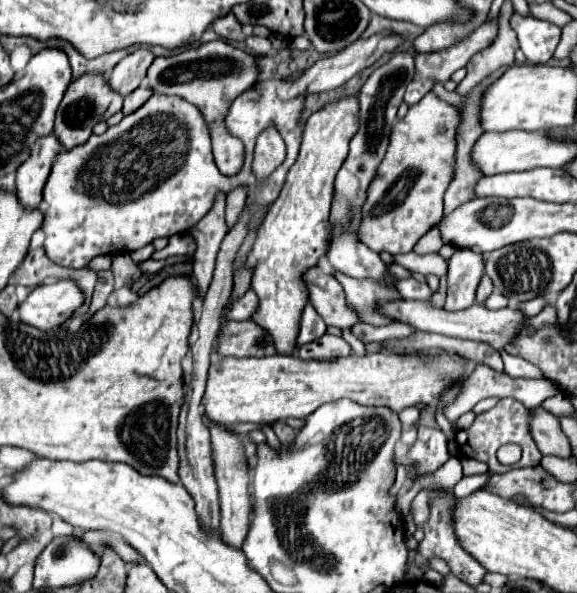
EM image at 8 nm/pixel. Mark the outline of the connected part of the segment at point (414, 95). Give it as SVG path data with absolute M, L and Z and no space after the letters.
M496 20L494 22L484 22L472 36L462 40L460 44L454 44L452 48L446 48L436 54L418 54L416 56L416 76L406 88L404 102L408 106L416 104L426 92L432 90L432 84L436 80L446 82L452 72L458 68L464 68L466 62L486 48L492 38L496 36Z

